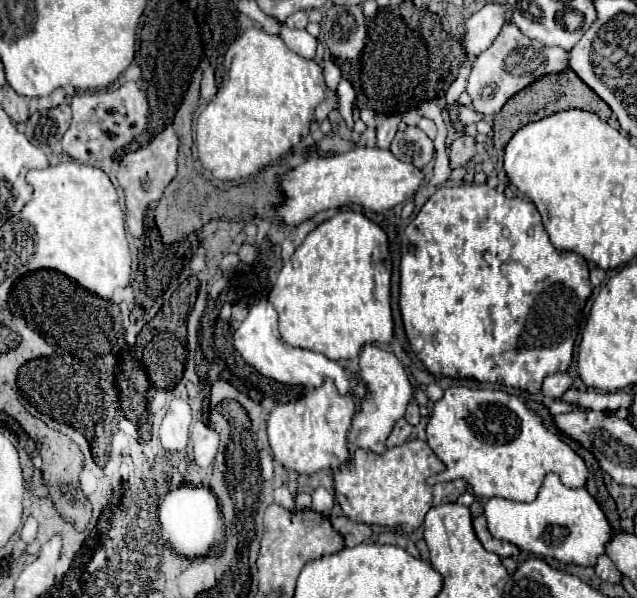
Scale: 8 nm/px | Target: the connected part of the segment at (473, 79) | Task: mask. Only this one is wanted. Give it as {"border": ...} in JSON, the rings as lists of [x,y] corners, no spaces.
{"border":[[[506,18],[498,38],[494,40],[494,44],[474,60],[472,72],[468,76],[466,92],[470,94],[472,106],[476,108],[476,112],[490,116],[490,114],[500,112],[500,108],[514,94],[518,94],[522,88],[530,86],[534,80],[548,76],[548,74],[554,74],[554,72],[568,70],[568,62],[570,62],[570,52],[566,52],[564,48],[558,48],[558,46],[544,46],[538,40],[526,38]]]}

